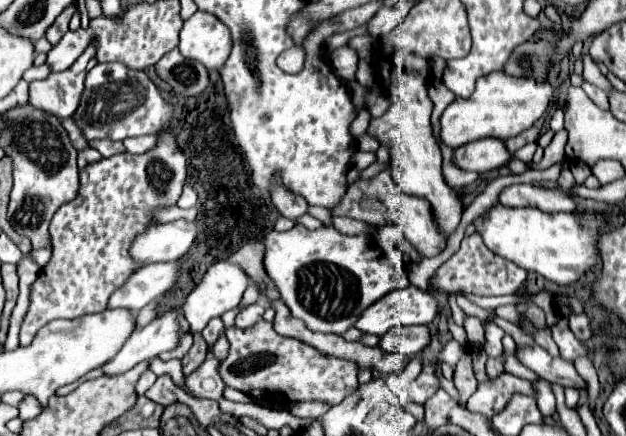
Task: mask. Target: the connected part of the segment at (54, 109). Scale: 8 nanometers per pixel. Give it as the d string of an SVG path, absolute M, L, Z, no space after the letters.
M92 46L78 58L70 70L52 72L46 80L30 82L30 100L32 106L48 110L58 118L70 118L78 106L80 94L84 90L86 80L86 64L94 58Z

